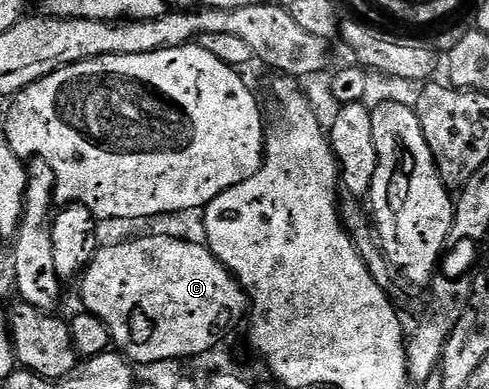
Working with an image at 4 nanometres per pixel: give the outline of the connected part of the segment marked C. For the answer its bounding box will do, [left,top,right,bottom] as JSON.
[79,237,249,366]

